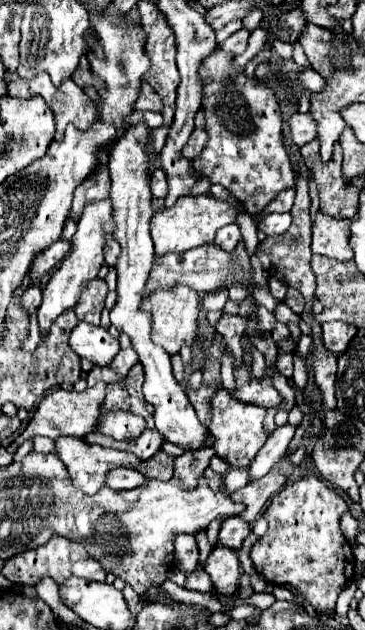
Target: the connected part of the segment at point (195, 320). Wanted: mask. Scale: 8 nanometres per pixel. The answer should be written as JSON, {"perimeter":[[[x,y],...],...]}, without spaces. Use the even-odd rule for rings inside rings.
{"perimeter":[[[173,286],[173,288],[157,288],[147,298],[143,298],[143,310],[151,312],[153,316],[153,342],[163,346],[169,354],[181,350],[183,344],[193,344],[197,336],[199,324],[199,310],[201,310],[201,294],[189,286]]]}

